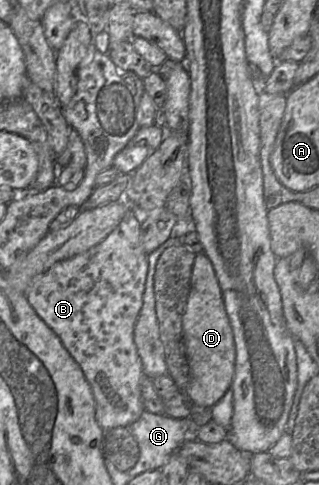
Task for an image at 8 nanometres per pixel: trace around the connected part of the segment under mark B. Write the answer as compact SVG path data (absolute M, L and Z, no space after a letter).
M129 210L103 241L35 276L25 292L37 315L58 335L81 367L95 399L96 419L104 432L116 427L128 428L145 411L140 394L144 371L134 342L134 326L143 305L148 273L148 254L140 241L142 222L143 215L139 211Z

